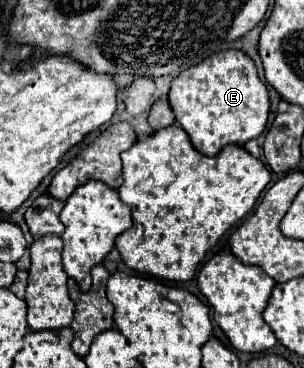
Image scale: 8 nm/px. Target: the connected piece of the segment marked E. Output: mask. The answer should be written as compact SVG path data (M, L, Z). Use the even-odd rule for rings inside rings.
M241 50L217 52L201 64L183 70L171 82L169 104L177 124L181 124L193 146L205 156L215 156L227 144L241 146L257 138L265 130L269 116L269 92L259 80L255 62Z

